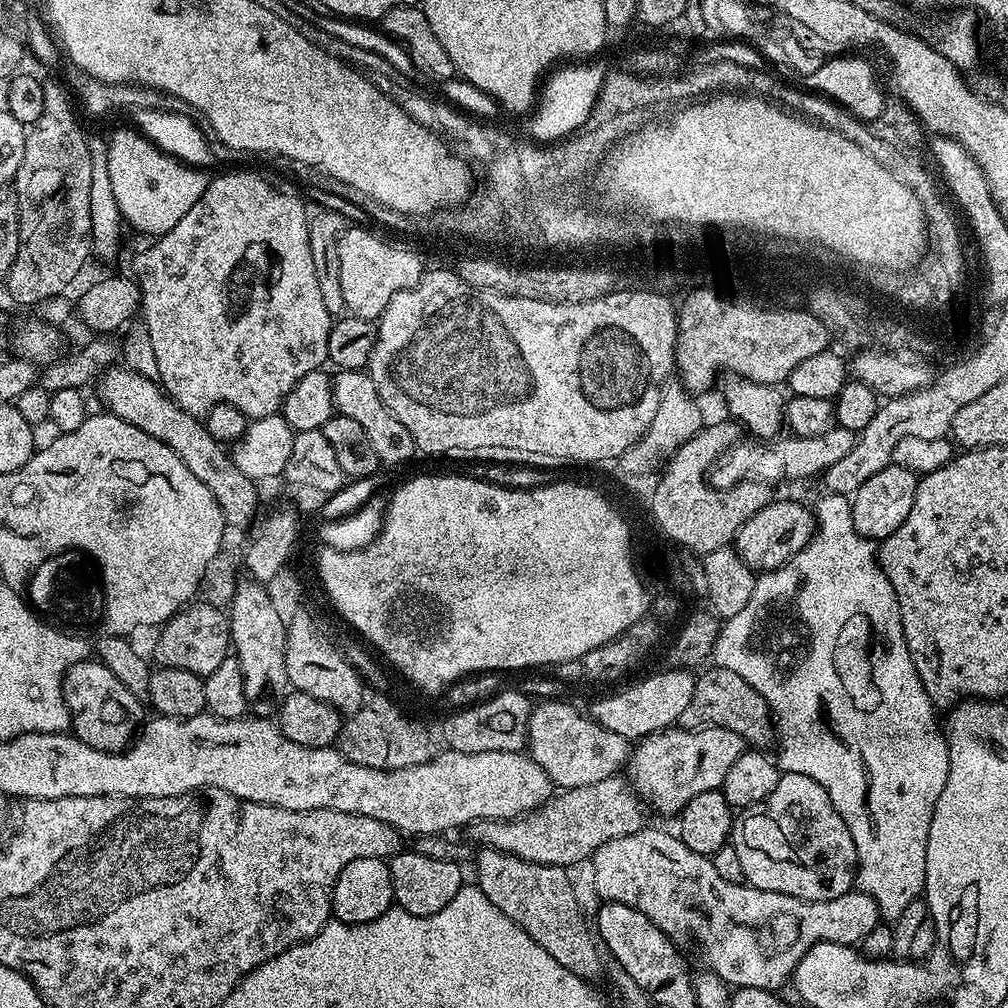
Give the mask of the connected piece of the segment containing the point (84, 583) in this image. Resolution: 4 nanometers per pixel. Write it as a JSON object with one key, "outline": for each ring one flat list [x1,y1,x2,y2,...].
{"outline":[[75,550,60,552,42,562,42,566,36,568,26,585,26,599,45,621,64,630,84,630,80,628,88,628,91,624,99,625,104,615,104,587,100,584,100,577,95,567]]}

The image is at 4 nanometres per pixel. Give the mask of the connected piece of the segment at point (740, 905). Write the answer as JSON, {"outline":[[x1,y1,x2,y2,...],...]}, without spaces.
{"outline":[[645,826,639,832,623,836,622,838,614,838,610,842,606,842,602,846,598,846,594,857,596,863,596,892,601,897,601,901,610,904,621,904,622,906,630,906,634,910,638,910,642,914,646,914,646,918,650,918,654,922,654,926,661,928,671,940,675,940,677,945,684,946,687,940,693,940,700,947,700,952,704,955,707,967,714,974,718,974,718,978,722,978,724,983,733,989,738,988,757,988,758,990,766,990,767,992,776,992,784,983,791,981,796,975,796,967,798,962,802,962,802,958,815,945,822,942,834,942,835,944,846,944,849,946,859,945,859,940,864,940,876,928,876,923,881,923,880,908,876,904,876,899,870,894,859,890,853,890,842,894,838,898,830,898,829,900,799,900,790,894,778,894,777,892,767,892,766,890,758,890,749,886,747,883,735,884,734,882,726,882,726,878,718,875,718,870,714,870,711,859,702,854,698,854,694,850,690,850,690,846,686,846,680,841,679,835,663,832,660,828,651,828]]}

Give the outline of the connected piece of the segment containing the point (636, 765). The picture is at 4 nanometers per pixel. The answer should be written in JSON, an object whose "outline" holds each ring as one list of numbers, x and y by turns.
{"outline":[[673,726,646,736,631,749,626,779,656,812,675,817,698,794,724,787,730,766,746,751,744,739,725,728,681,728]]}

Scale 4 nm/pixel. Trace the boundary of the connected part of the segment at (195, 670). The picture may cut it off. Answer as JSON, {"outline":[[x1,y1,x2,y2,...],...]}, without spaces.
{"outline":[[189,602,179,608,165,624,159,625,160,637,156,640,156,649,153,650,151,659,161,668,177,668,186,670,190,674,201,678,214,674,218,666,230,656,230,633,228,631,228,618,223,607,215,608,212,604,196,604]]}

